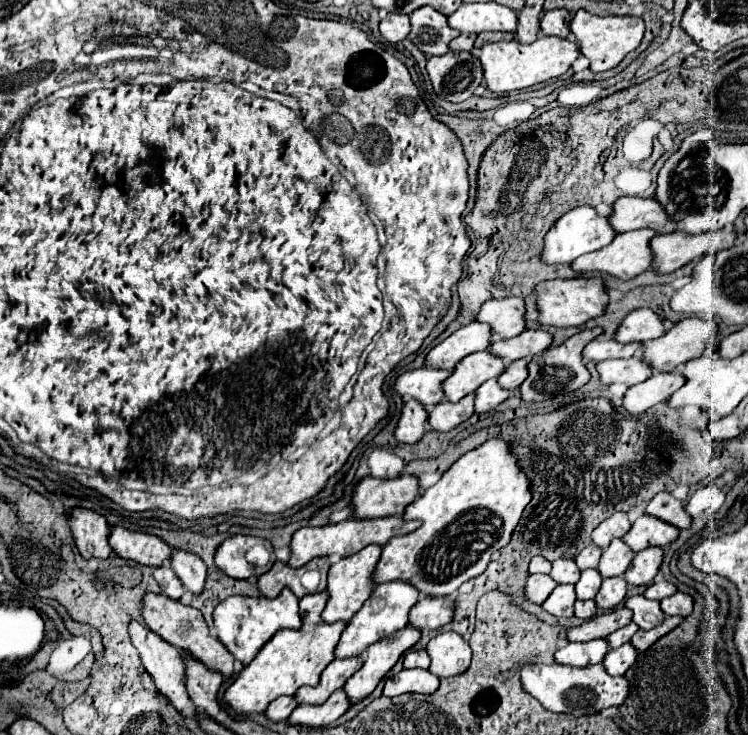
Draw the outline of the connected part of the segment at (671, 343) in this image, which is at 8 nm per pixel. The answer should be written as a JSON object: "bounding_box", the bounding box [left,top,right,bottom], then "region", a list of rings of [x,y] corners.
{"bounding_box":[644,318,718,372],"region":[[[686,318],[664,336],[644,344],[646,362],[658,372],[672,372],[680,364],[702,356],[718,340],[714,320]]]}

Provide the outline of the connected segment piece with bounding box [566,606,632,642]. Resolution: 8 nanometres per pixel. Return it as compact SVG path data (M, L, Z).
M618 606L612 612L594 616L576 628L570 628L566 632L566 638L568 638L568 642L590 642L596 638L606 638L608 634L626 626L630 622L630 618L632 618L632 612L626 606Z

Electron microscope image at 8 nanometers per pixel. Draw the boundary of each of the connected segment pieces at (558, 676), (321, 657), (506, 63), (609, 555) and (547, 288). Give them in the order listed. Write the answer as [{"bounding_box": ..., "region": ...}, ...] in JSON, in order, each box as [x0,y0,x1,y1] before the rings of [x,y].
[{"bounding_box":[520,664,630,714],"region":[[[524,664],[520,670],[522,688],[534,696],[546,710],[554,714],[598,714],[598,710],[620,706],[630,692],[630,684],[624,676],[606,676],[604,666],[586,666],[586,668],[570,668],[564,664]]]},{"bounding_box":[224,594,346,714],"region":[[[308,594],[300,600],[300,616],[304,620],[300,630],[280,630],[278,636],[274,636],[260,652],[258,656],[242,668],[234,684],[226,690],[224,702],[232,706],[238,714],[250,714],[250,712],[262,712],[268,708],[270,700],[282,696],[282,694],[296,694],[300,686],[316,686],[320,680],[322,670],[336,658],[334,648],[340,640],[342,630],[346,628],[346,622],[334,622],[326,624],[322,620],[322,608],[326,606],[328,596],[322,594]]]},{"bounding_box":[480,36,580,94],"region":[[[542,36],[532,44],[520,44],[518,40],[484,44],[480,62],[484,70],[486,88],[494,94],[504,94],[504,92],[514,92],[514,90],[524,90],[524,88],[542,84],[550,78],[562,76],[578,56],[580,56],[580,50],[574,42],[556,38],[556,36]]]},{"bounding_box":[598,538,634,578],"region":[[[618,538],[612,540],[606,550],[602,550],[602,558],[598,562],[598,572],[602,578],[612,578],[612,576],[622,576],[624,570],[630,566],[630,560],[634,558],[634,552]]]},{"bounding_box":[536,278,608,328],"region":[[[572,278],[572,280],[548,280],[536,286],[538,292],[538,322],[542,326],[554,328],[568,328],[568,326],[582,326],[584,322],[598,318],[604,314],[608,306],[608,292],[602,278]]]}]

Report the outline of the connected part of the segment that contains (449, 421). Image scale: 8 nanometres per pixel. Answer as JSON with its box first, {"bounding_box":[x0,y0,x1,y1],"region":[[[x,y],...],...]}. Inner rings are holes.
{"bounding_box":[428,394,474,432],"region":[[[468,394],[466,398],[462,398],[460,402],[452,404],[448,400],[440,402],[438,406],[434,406],[430,410],[428,416],[428,424],[434,430],[440,432],[450,432],[452,428],[456,428],[458,424],[462,424],[464,420],[468,420],[474,414],[474,394]]]}

